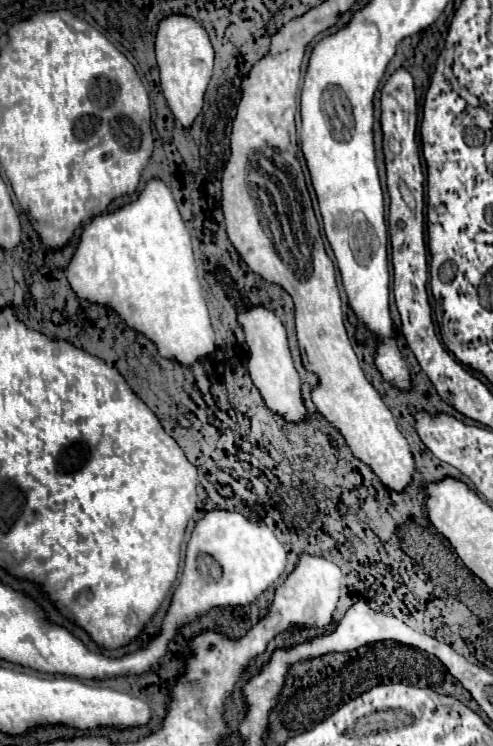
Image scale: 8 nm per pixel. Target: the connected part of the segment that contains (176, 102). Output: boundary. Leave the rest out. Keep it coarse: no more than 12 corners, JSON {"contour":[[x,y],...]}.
{"contour":[[190,16],[158,26],[160,86],[192,128],[214,68],[206,32]]}

